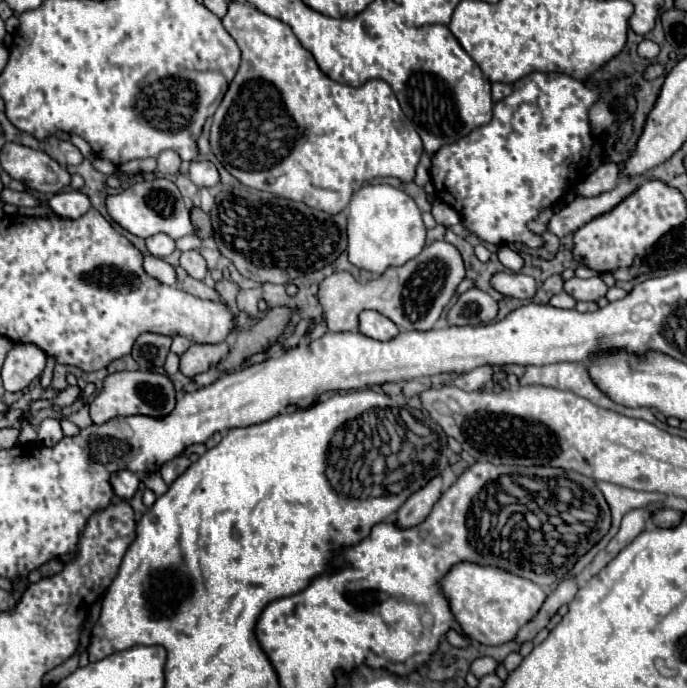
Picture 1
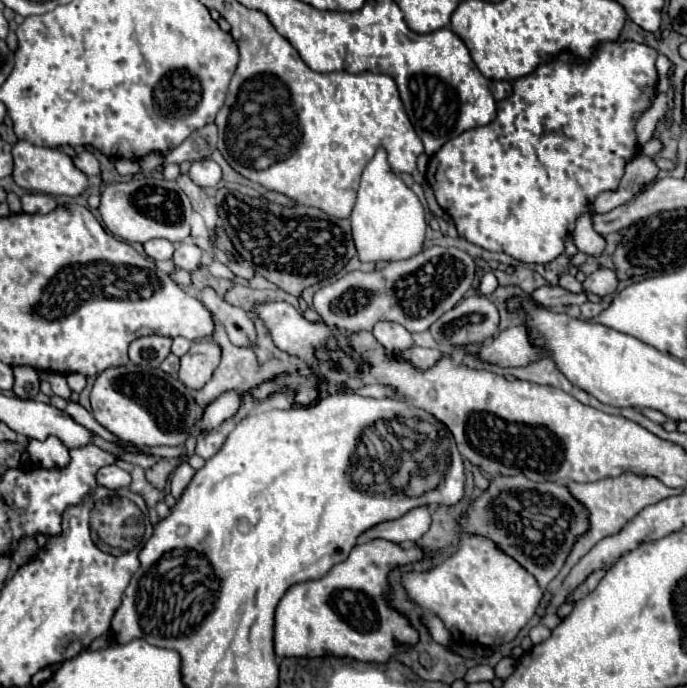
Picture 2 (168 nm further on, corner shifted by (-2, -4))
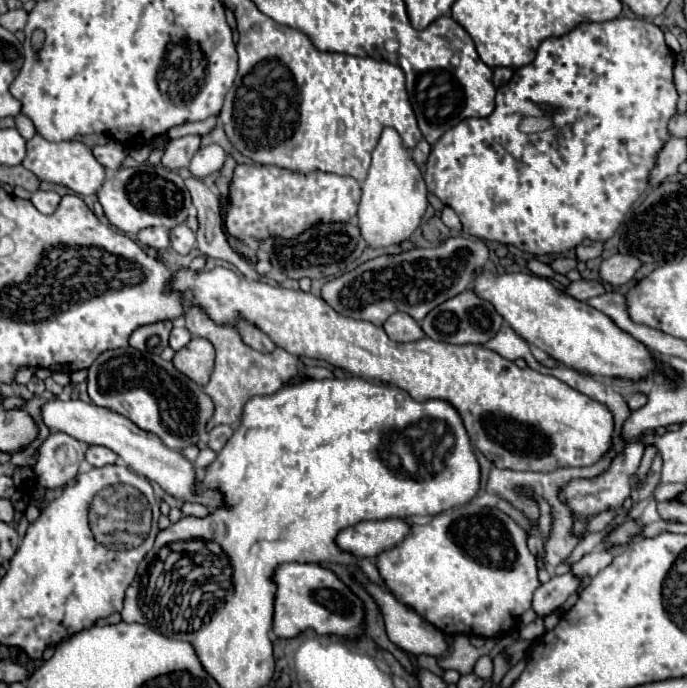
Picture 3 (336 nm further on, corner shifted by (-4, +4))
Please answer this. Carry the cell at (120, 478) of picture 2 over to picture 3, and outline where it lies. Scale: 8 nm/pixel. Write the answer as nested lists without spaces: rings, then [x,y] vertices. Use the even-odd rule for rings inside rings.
[[[90,445],[86,449],[86,461],[94,467],[102,467],[102,465],[108,465],[108,463],[116,463],[118,461],[118,455],[114,451],[110,451],[108,447],[102,447],[102,445]]]

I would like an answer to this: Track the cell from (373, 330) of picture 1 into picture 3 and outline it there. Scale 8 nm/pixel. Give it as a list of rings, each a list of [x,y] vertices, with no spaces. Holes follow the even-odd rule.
[[[394,313],[384,323],[384,331],[392,341],[418,341],[424,337],[420,325],[408,313]]]

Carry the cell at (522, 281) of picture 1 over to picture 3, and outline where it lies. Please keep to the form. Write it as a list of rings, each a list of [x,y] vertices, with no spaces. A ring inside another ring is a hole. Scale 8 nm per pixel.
[[[580,279],[576,283],[570,283],[570,287],[566,291],[568,291],[568,295],[572,295],[578,301],[586,301],[590,297],[604,295],[608,289],[606,289],[606,285],[602,281],[586,281],[586,279]]]

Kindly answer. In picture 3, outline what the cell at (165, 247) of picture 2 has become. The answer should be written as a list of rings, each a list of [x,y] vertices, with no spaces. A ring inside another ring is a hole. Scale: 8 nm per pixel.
[[[148,227],[148,229],[142,229],[138,233],[138,239],[140,239],[142,245],[154,247],[154,249],[166,249],[170,245],[170,237],[168,237],[168,231],[164,227]]]

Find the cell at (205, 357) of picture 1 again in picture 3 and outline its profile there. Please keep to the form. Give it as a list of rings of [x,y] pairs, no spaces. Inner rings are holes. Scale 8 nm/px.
[[[194,337],[184,349],[176,351],[172,363],[180,373],[204,387],[214,367],[214,347],[210,345],[210,341]]]

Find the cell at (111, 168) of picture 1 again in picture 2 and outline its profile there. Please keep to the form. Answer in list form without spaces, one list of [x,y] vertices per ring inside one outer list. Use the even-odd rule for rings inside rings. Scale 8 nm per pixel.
[[[116,159],[115,168],[121,176],[135,175],[140,171],[139,163],[129,159]]]

